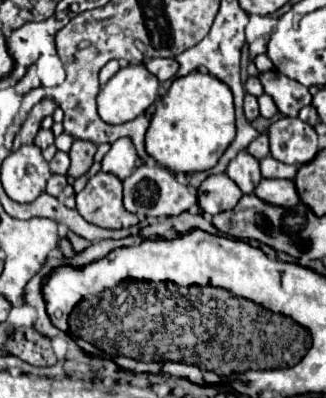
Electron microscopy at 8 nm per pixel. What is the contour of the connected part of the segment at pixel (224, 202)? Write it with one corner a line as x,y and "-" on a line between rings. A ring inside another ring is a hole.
210,175
198,189
198,205
208,215
218,215
236,207
242,191
228,175

